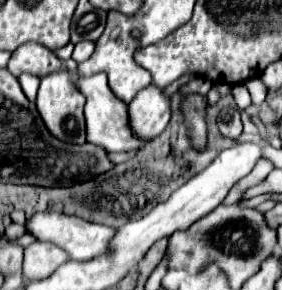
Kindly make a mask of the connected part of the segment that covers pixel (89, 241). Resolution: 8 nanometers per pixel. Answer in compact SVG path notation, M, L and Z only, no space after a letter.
M37 212L31 220L27 220L25 224L27 232L33 234L37 240L43 240L43 242L53 242L57 244L59 248L63 248L69 258L73 260L79 260L79 262L85 262L85 260L93 260L97 256L105 256L111 250L109 242L113 240L115 236L115 228L111 226L103 226L103 224L93 224L93 222L85 222L77 216L65 216L65 214L57 214L57 212Z

